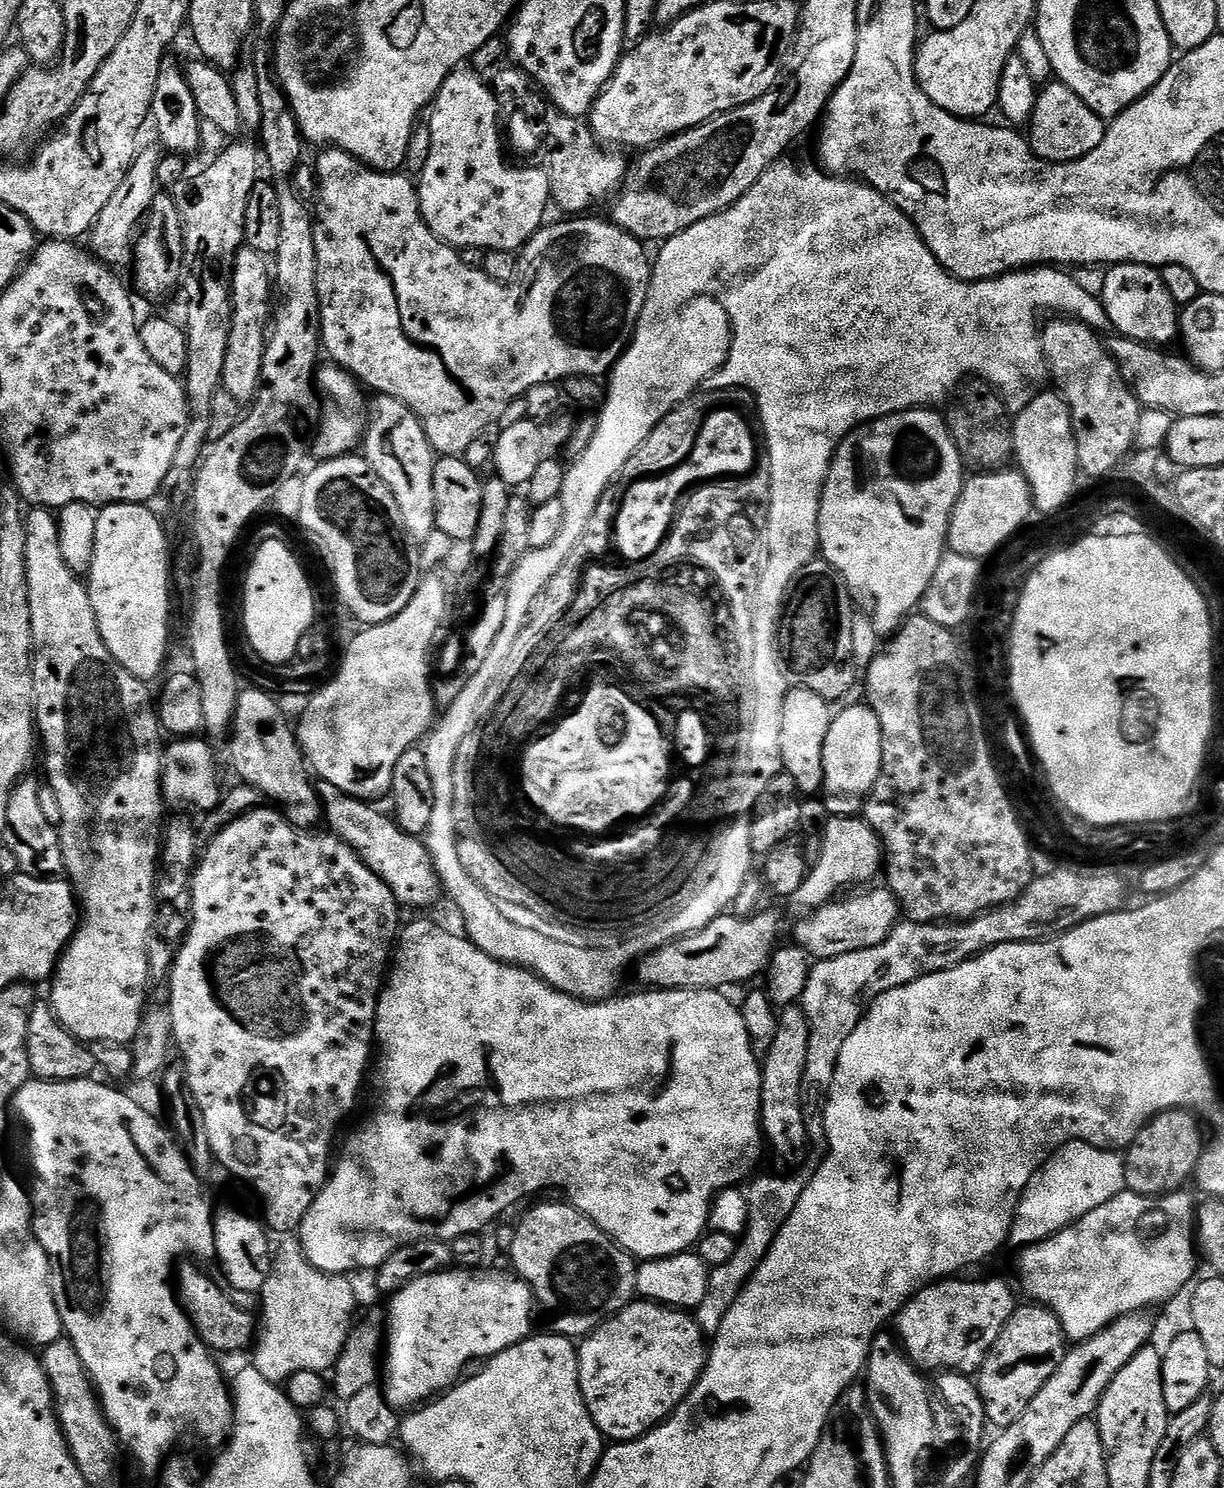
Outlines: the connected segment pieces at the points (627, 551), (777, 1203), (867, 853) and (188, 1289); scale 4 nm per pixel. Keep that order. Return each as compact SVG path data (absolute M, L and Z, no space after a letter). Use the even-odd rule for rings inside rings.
M723 410L713 411L706 418L702 430L698 434L698 442L690 454L678 467L670 472L665 472L659 476L651 478L640 478L628 488L628 493L624 496L624 501L620 504L620 513L616 516L616 548L628 560L639 562L645 560L658 546L664 541L669 528L672 527L672 521L678 511L678 505L682 497L693 486L701 482L712 482L717 478L726 476L735 476L743 478L756 467L758 457L756 457L756 440L752 437L752 432L748 429L748 424L736 412L722 412Z
M788 1176L785 1180L776 1180L771 1184L768 1180L760 1180L752 1189L747 1189L748 1221L743 1236L736 1242L734 1255L723 1266L711 1269L708 1273L710 1286L706 1286L706 1298L694 1310L694 1319L697 1326L706 1334L714 1334L722 1326L722 1320L734 1306L738 1294L748 1285L748 1280L762 1266L766 1254L770 1254L770 1246L774 1246L774 1238L778 1238L778 1230L790 1218L796 1205L796 1199L804 1192L809 1177Z
M832 816L824 826L824 841L818 862L809 867L798 900L805 904L805 909L821 908L824 904L833 903L843 893L840 891L851 884L871 885L871 880L881 875L883 866L884 845L864 819L856 816Z
M184 1262L178 1268L178 1283L174 1291L184 1307L184 1313L192 1319L196 1332L204 1340L204 1345L213 1353L244 1352L253 1347L258 1336L258 1324L252 1321L252 1316L244 1308L239 1308L223 1287L219 1288L196 1262Z

